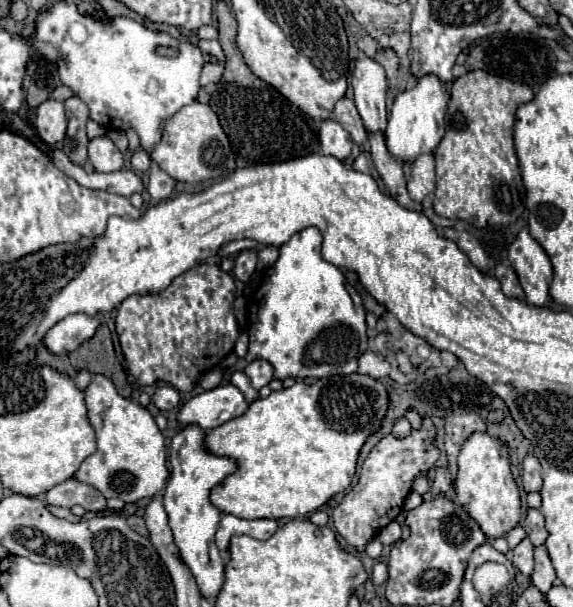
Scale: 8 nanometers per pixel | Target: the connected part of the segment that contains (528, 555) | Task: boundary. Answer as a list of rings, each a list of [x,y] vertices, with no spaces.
[[[524,538],[516,548],[514,548],[514,558],[512,558],[512,564],[524,574],[524,576],[530,576],[532,570],[534,570],[534,554],[532,554],[532,542],[530,538]]]

